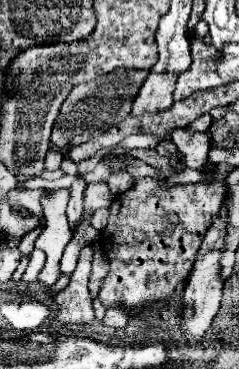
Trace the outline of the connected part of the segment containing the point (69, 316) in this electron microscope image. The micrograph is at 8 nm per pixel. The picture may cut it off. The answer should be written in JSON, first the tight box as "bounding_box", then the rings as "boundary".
{"bounding_box":[53,242,95,326],"boundary":[[[93,242],[81,248],[77,270],[71,276],[71,282],[65,290],[61,290],[53,298],[53,308],[57,314],[53,316],[53,324],[57,326],[71,326],[71,324],[91,324],[95,320],[91,296],[89,296],[89,274],[91,274],[91,262],[93,262]]]}

